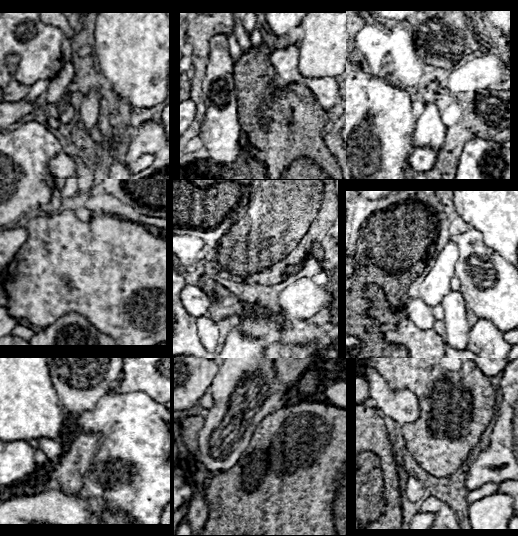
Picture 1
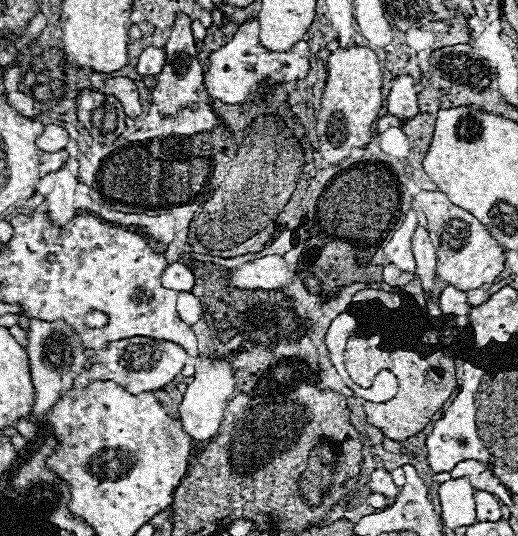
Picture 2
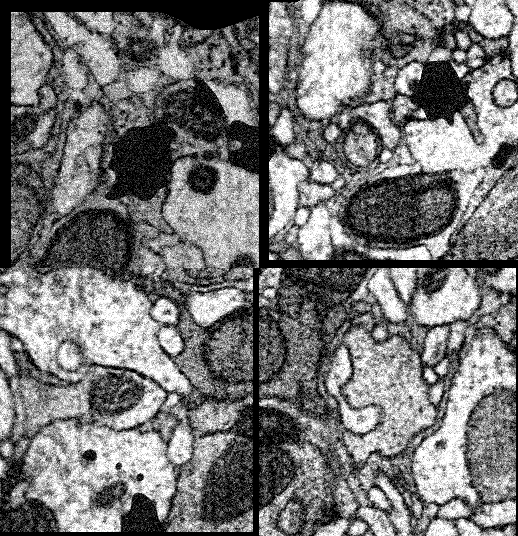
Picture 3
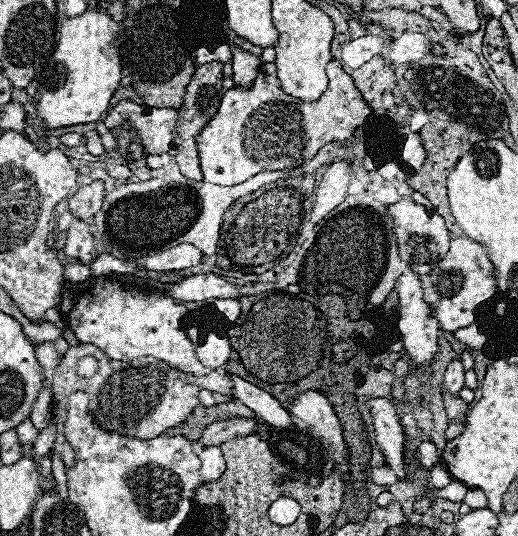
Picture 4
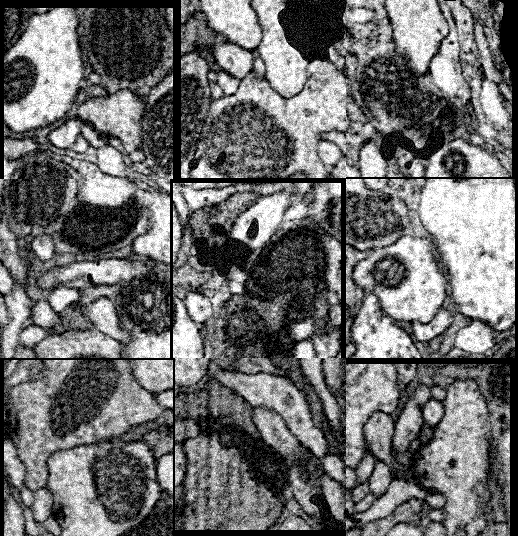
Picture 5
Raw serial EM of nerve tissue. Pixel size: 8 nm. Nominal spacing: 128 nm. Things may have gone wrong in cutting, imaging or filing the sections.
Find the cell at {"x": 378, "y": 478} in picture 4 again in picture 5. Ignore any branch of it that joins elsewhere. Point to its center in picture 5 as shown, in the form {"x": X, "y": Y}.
{"x": 261, "y": 389}

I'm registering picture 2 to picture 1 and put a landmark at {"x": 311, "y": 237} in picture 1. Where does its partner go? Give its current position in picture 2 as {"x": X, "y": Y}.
{"x": 292, "y": 207}

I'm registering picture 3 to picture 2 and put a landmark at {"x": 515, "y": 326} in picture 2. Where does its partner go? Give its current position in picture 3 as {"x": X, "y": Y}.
{"x": 504, "y": 353}

